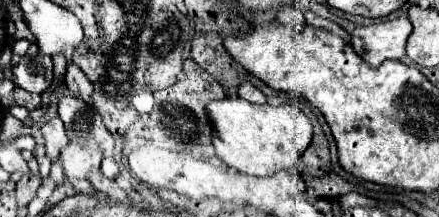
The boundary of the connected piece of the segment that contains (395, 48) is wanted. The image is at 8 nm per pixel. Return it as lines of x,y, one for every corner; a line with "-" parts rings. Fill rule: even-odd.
407,17
385,19
367,27
355,27
351,45
373,69
387,59
403,59
405,43
411,35
411,21

